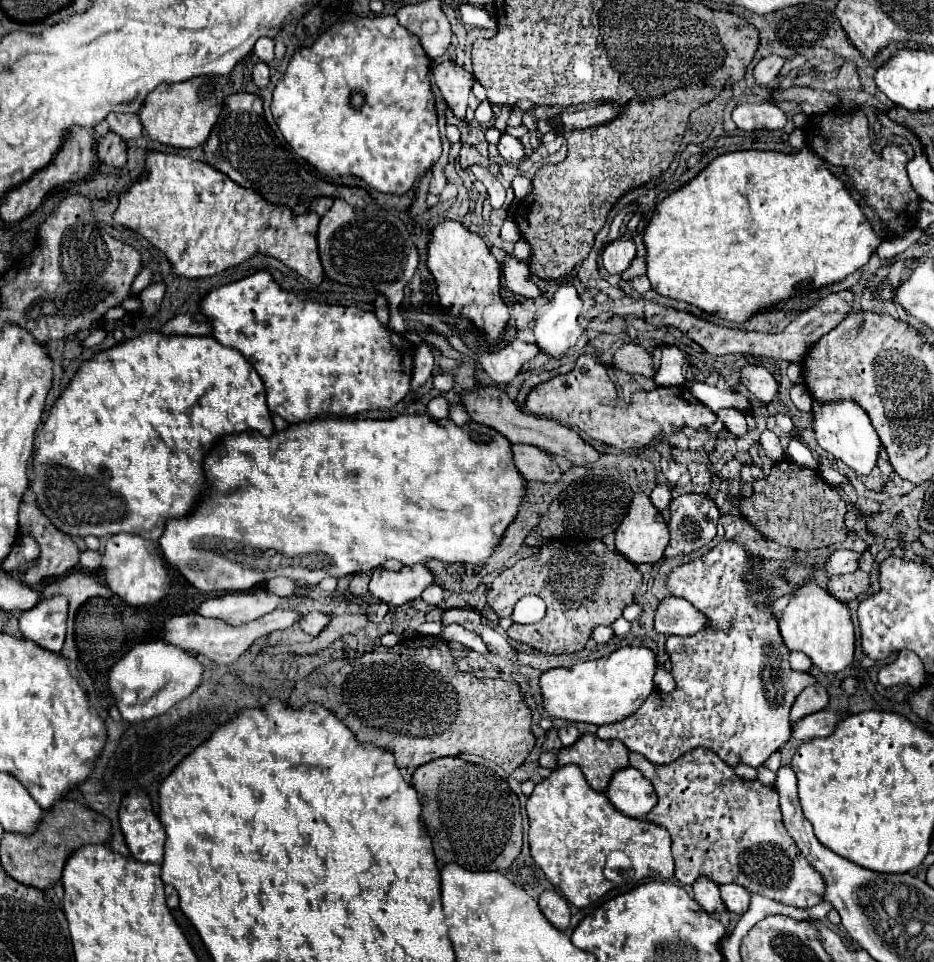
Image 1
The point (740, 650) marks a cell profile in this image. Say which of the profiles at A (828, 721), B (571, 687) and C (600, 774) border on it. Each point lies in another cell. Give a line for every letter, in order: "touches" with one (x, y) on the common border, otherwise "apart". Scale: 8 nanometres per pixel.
A: touches (790, 730)
B: touches (632, 713)
C: touches (613, 739)

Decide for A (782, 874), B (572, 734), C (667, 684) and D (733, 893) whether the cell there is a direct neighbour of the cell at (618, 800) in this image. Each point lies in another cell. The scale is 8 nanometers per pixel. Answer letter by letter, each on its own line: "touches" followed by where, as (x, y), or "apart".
A: touches (651, 785)
B: apart
C: apart
D: apart

